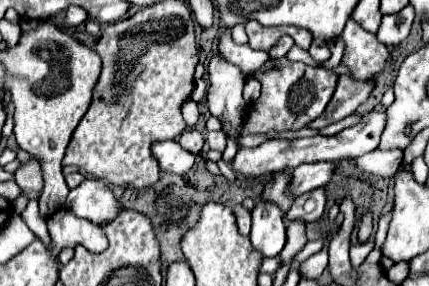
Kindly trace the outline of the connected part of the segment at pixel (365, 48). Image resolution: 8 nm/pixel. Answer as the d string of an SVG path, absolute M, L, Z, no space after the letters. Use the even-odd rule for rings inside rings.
M353 19L347 21L341 39L345 43L341 65L349 67L349 77L355 81L373 81L383 73L385 63L389 61L389 49L375 39L373 33L367 33Z

